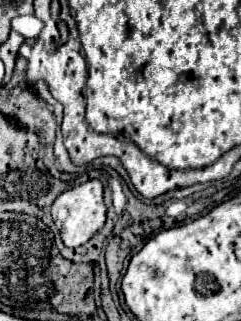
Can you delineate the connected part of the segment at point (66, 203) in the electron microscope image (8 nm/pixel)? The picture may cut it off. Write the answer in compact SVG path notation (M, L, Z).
M87 180L71 190L65 190L57 196L57 200L51 206L51 216L55 226L59 228L61 240L69 248L77 248L91 240L93 234L97 234L105 224L105 202L103 202L103 186L99 180Z

